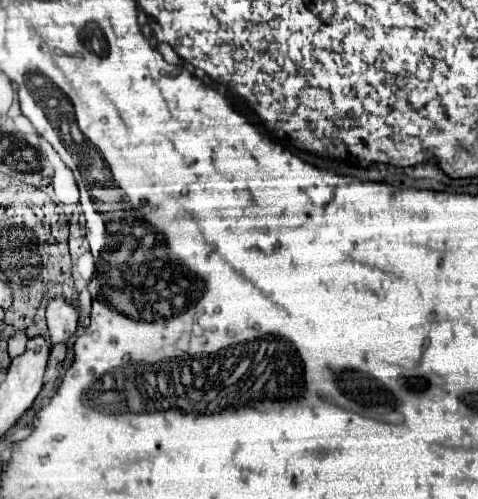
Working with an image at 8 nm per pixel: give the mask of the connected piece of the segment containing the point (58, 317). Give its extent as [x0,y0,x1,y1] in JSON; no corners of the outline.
[46,295,78,345]

